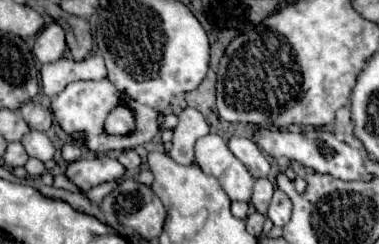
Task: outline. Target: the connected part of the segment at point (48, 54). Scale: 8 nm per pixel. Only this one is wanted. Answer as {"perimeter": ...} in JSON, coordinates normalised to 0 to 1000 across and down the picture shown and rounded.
{"perimeter":[[[150,94],[124,102],[98,143],[98,168],[92,168],[87,209],[92,209],[92,234],[108,258],[145,258],[145,250],[156,250],[172,225],[172,209],[177,209],[172,127],[161,119],[161,102],[150,102]]]}

